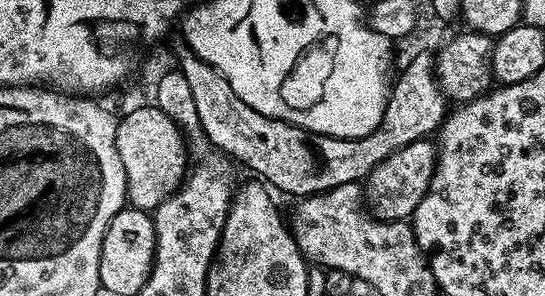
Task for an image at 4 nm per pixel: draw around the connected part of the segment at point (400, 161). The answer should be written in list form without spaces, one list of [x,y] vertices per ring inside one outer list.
[[[425,139],[406,143],[398,151],[394,151],[366,179],[366,205],[373,217],[378,221],[403,221],[411,218],[413,211],[422,203],[422,195],[430,187],[430,181],[436,170],[437,146]]]

